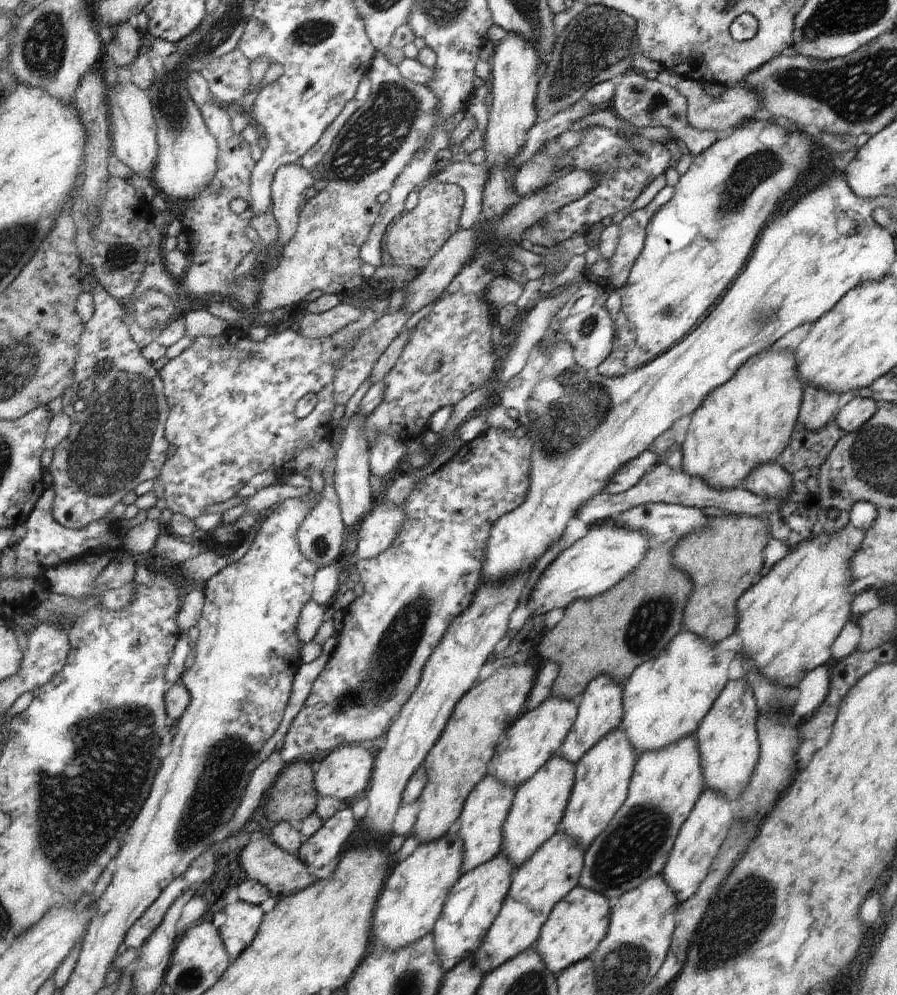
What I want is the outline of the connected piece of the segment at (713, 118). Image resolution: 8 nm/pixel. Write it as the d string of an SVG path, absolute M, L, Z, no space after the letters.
M683 78L675 88L682 92L688 100L688 119L695 130L723 132L725 129L731 129L737 124L751 119L753 112L762 106L762 98L759 99L754 91L739 84L728 87L723 94L714 97L703 90L701 81L693 79Z

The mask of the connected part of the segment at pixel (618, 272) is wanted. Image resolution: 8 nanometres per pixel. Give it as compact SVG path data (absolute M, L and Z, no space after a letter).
M667 184L667 188L660 190L647 206L631 212L620 223L619 242L615 254L608 260L611 268L607 279L614 290L621 291L627 284L632 268L646 245L648 226L657 211L674 199L675 193L676 188Z

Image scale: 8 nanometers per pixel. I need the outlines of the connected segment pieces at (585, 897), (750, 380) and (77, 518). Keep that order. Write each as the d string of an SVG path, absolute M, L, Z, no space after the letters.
M579 884L557 904L535 946L551 972L557 976L572 964L588 959L597 950L609 932L612 902L603 893Z
M767 348L752 356L727 383L709 391L703 402L693 411L685 441L681 445L681 469L716 489L738 486L755 466L774 461L781 454L797 422L802 390L792 350Z
M95 280L91 281L90 291L95 299L96 311L91 317L91 320L86 322L85 332L82 334L75 368L76 384L71 392L72 403L63 408L63 412L73 420L73 426L69 436L67 436L57 448L54 448L54 456L49 466L49 473L53 478L52 485L56 490L56 499L53 505L55 520L57 520L59 524L79 531L87 528L92 522L105 518L105 516L109 516L109 514L113 512L113 506L115 506L117 502L121 502L121 500L125 498L125 494L127 494L129 490L135 490L135 486L139 486L141 482L160 478L161 469L168 461L167 450L169 450L169 441L166 437L165 428L170 415L170 406L161 373L153 366L151 361L141 354L141 347L133 340L130 328L125 324L125 320L123 320L123 316L125 316L127 309L125 306L121 305L122 301L117 300L114 296L107 293L105 288L103 288L103 285Z

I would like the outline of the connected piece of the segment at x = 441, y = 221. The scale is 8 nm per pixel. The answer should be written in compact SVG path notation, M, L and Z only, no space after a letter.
M431 180L419 192L417 206L412 211L405 211L389 226L386 232L385 249L389 252L395 265L415 268L418 272L427 267L430 260L444 247L444 244L459 231L463 212L467 208L465 191L460 186Z

